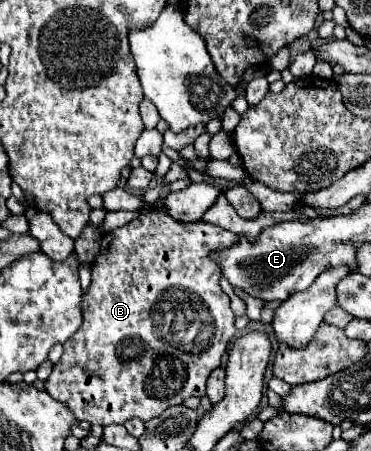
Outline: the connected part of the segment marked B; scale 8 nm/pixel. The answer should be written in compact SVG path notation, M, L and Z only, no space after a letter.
M150 212L146 216L138 216L134 218L130 224L116 228L112 232L106 232L102 236L102 250L98 254L98 258L92 264L92 284L90 290L82 296L82 316L84 316L84 324L82 328L64 342L64 354L62 358L54 364L52 374L46 380L46 392L50 392L56 400L64 402L78 420L88 420L90 424L124 424L128 418L142 418L144 422L162 414L168 406L174 404L182 404L186 398L190 396L204 396L206 392L206 378L210 376L210 372L214 368L220 366L222 354L226 352L226 344L230 342L230 338L236 334L236 326L234 326L234 314L230 310L230 298L228 294L222 292L220 288L220 270L216 262L210 262L210 258L206 258L206 254L210 254L212 250L224 250L226 246L232 246L236 242L236 234L230 230L224 230L220 226L214 224L206 224L206 222L180 222L174 220L168 214L162 212Z

